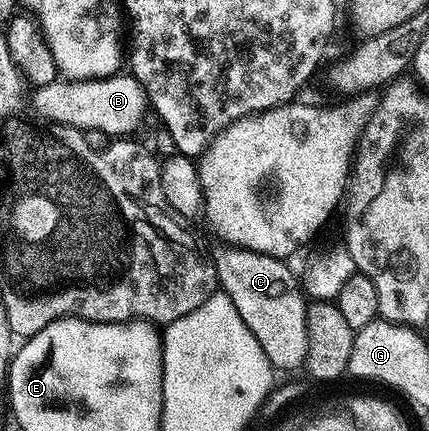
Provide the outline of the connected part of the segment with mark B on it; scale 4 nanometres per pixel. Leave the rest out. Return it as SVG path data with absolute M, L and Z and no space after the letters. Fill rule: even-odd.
M117 72L96 80L57 79L37 87L32 104L40 110L48 110L50 119L62 126L74 126L85 132L104 132L110 138L134 134L148 116L149 98L140 81L128 72Z

